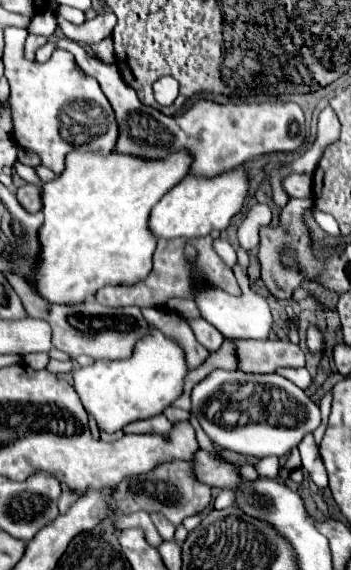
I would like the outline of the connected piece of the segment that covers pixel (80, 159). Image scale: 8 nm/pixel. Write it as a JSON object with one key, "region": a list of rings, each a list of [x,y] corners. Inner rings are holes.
{"region":[[[117,152],[67,154],[65,170],[61,176],[41,186],[41,212],[45,214],[45,222],[39,228],[39,264],[35,264],[35,276],[27,280],[29,286],[51,304],[71,306],[85,302],[105,286],[137,284],[145,280],[151,272],[153,252],[157,244],[147,226],[149,212],[175,184],[185,178],[189,164],[191,156],[187,152],[171,154],[165,160],[143,160]]]}

